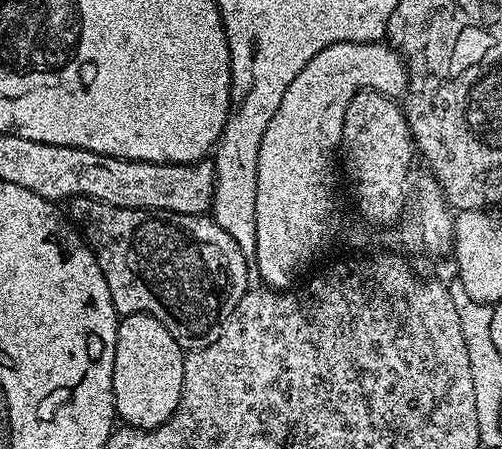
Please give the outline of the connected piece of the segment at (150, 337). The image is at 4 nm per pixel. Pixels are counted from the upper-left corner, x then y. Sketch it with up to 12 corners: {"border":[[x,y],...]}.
{"border":[[146,311],[119,318],[114,410],[151,431],[176,409],[184,352]]}

